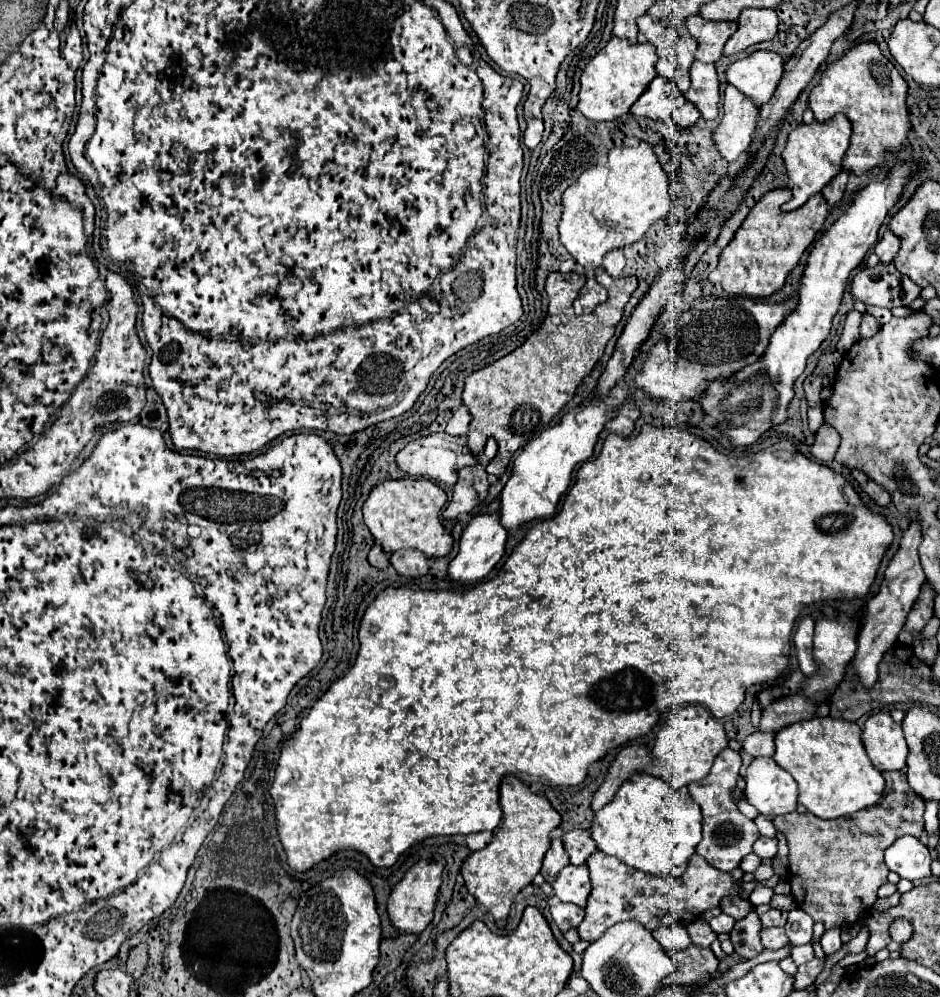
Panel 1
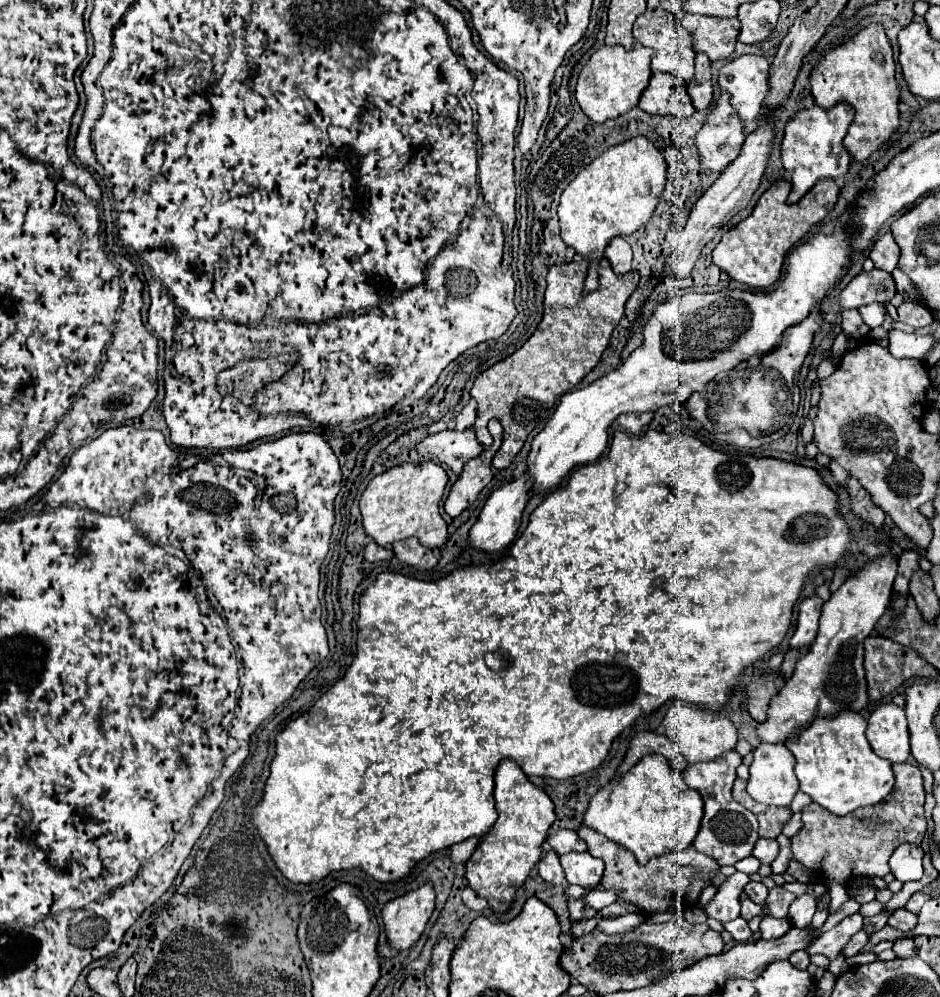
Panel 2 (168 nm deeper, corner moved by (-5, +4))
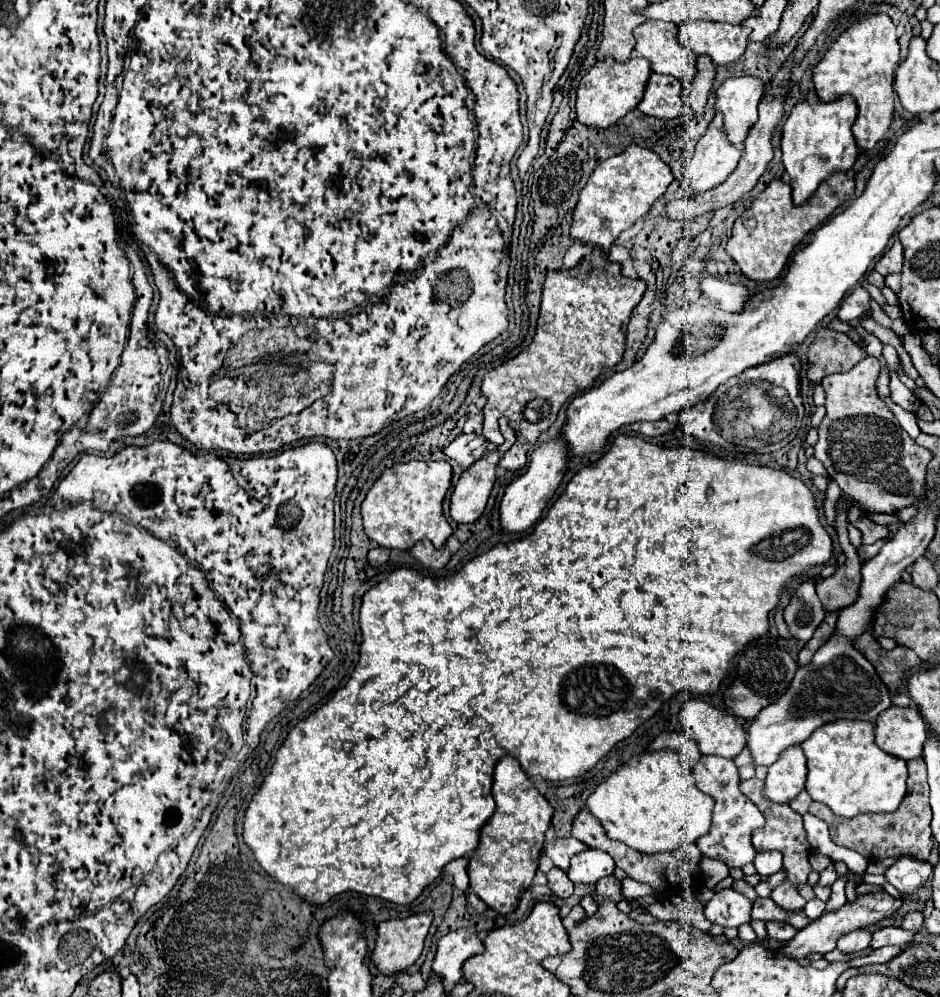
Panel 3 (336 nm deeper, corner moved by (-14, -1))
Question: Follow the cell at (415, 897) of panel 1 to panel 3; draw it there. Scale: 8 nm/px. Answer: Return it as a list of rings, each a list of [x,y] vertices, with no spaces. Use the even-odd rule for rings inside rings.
[[[419,913],[407,919],[391,919],[379,923],[375,949],[371,953],[375,967],[383,975],[397,975],[407,971],[423,951],[423,941],[431,921],[431,913]]]

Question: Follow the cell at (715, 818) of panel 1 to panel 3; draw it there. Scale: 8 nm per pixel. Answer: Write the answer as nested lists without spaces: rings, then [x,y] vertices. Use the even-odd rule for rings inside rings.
[[[705,755],[695,765],[693,775],[695,775],[697,787],[703,793],[711,795],[715,801],[711,829],[697,841],[701,853],[707,857],[713,857],[713,859],[721,859],[723,863],[727,863],[727,867],[743,867],[743,865],[751,863],[757,855],[751,845],[751,831],[763,827],[765,819],[763,819],[763,813],[757,809],[757,805],[739,791],[739,775],[737,775],[735,763],[725,757],[707,757]]]

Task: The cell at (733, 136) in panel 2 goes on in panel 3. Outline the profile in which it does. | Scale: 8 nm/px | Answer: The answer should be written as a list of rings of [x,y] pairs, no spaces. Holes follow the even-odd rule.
[[[715,115],[705,135],[697,141],[693,155],[685,161],[685,179],[681,189],[689,195],[697,195],[721,185],[733,173],[739,153],[739,149],[727,145],[723,117]]]

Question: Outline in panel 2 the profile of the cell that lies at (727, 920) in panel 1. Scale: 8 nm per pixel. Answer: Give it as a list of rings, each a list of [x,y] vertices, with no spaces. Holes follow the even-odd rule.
[[[740,871],[730,878],[726,878],[726,882],[718,888],[718,894],[714,896],[714,900],[704,908],[704,912],[722,924],[736,920],[740,916],[738,894],[744,890],[744,886],[748,882],[750,882],[750,876]]]

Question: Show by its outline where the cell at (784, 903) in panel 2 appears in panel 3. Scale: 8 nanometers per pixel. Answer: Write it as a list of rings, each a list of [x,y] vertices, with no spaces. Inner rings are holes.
[[[747,779],[747,781],[741,781],[739,789],[745,797],[749,797],[757,807],[759,811],[763,813],[765,817],[765,825],[761,829],[755,829],[751,833],[751,843],[755,847],[755,851],[779,851],[783,855],[783,869],[787,869],[787,875],[785,875],[785,881],[773,889],[771,893],[771,899],[777,903],[777,905],[783,905],[783,909],[787,911],[799,911],[803,909],[803,905],[807,903],[799,891],[797,891],[797,885],[801,883],[807,883],[807,871],[811,871],[811,863],[809,863],[809,855],[811,855],[811,845],[807,841],[807,833],[803,829],[803,819],[799,813],[795,813],[789,805],[785,803],[773,803],[769,799],[763,797],[763,787],[765,783],[759,781],[759,779]]]

